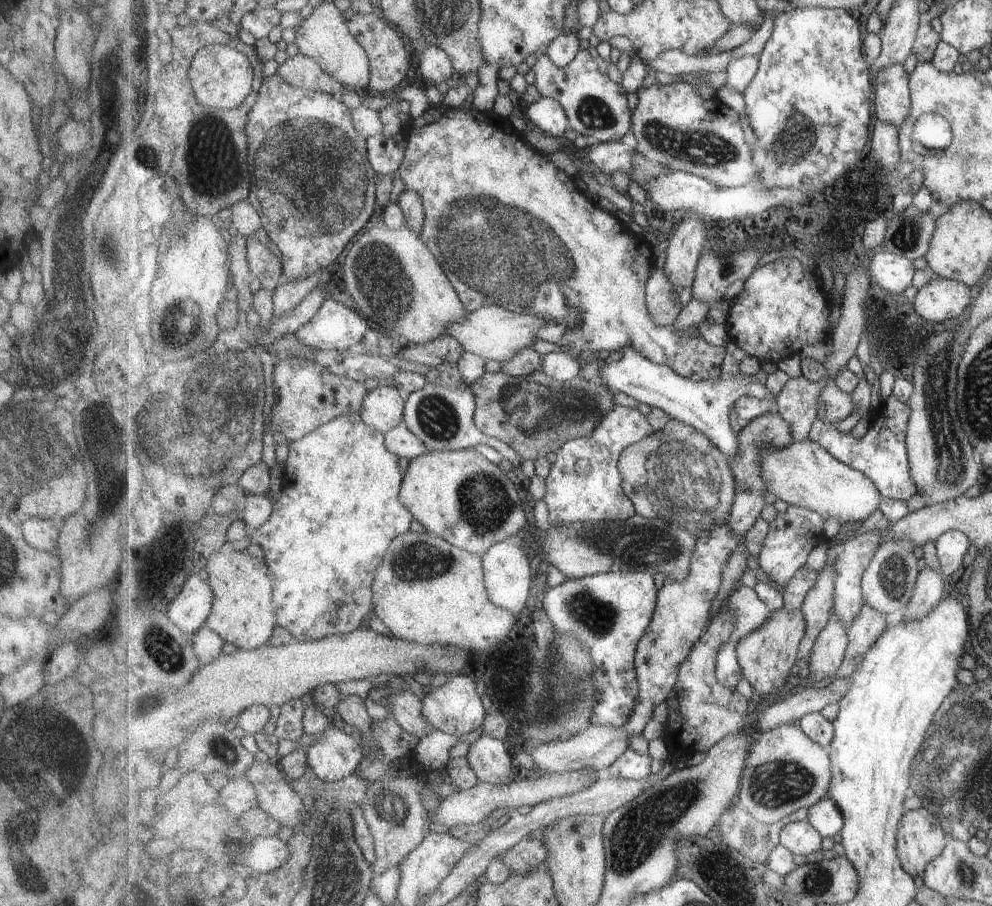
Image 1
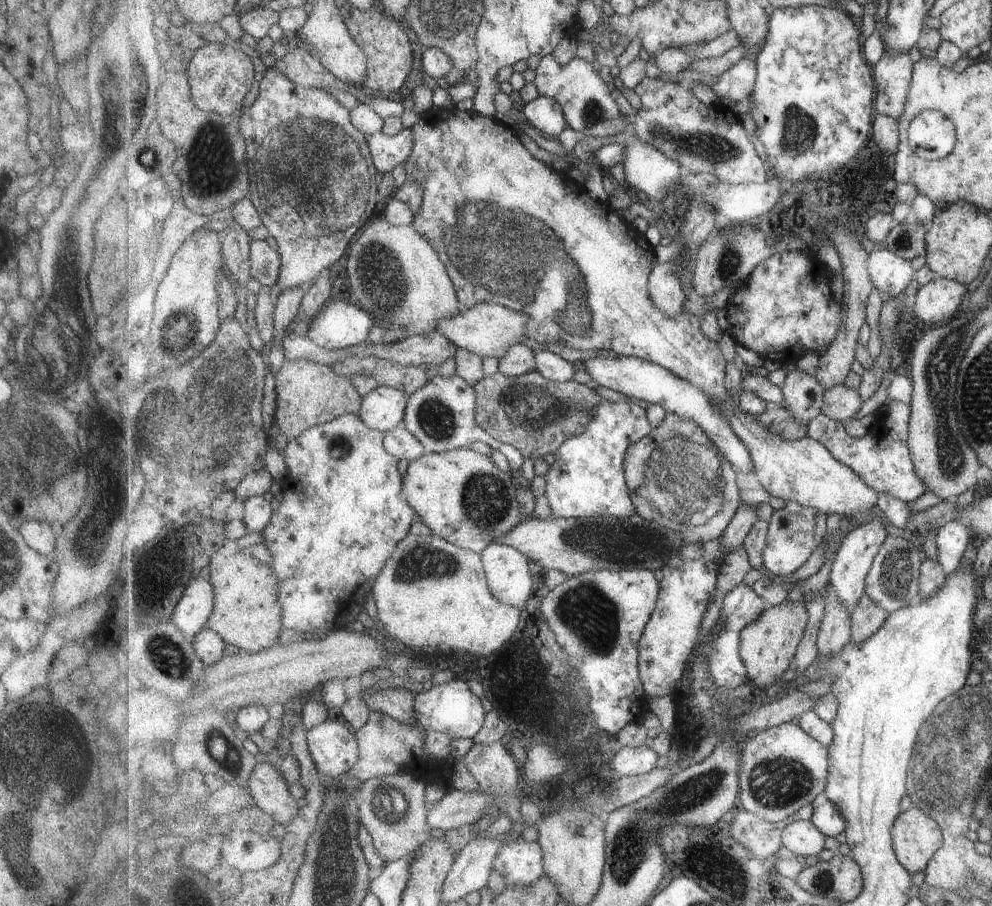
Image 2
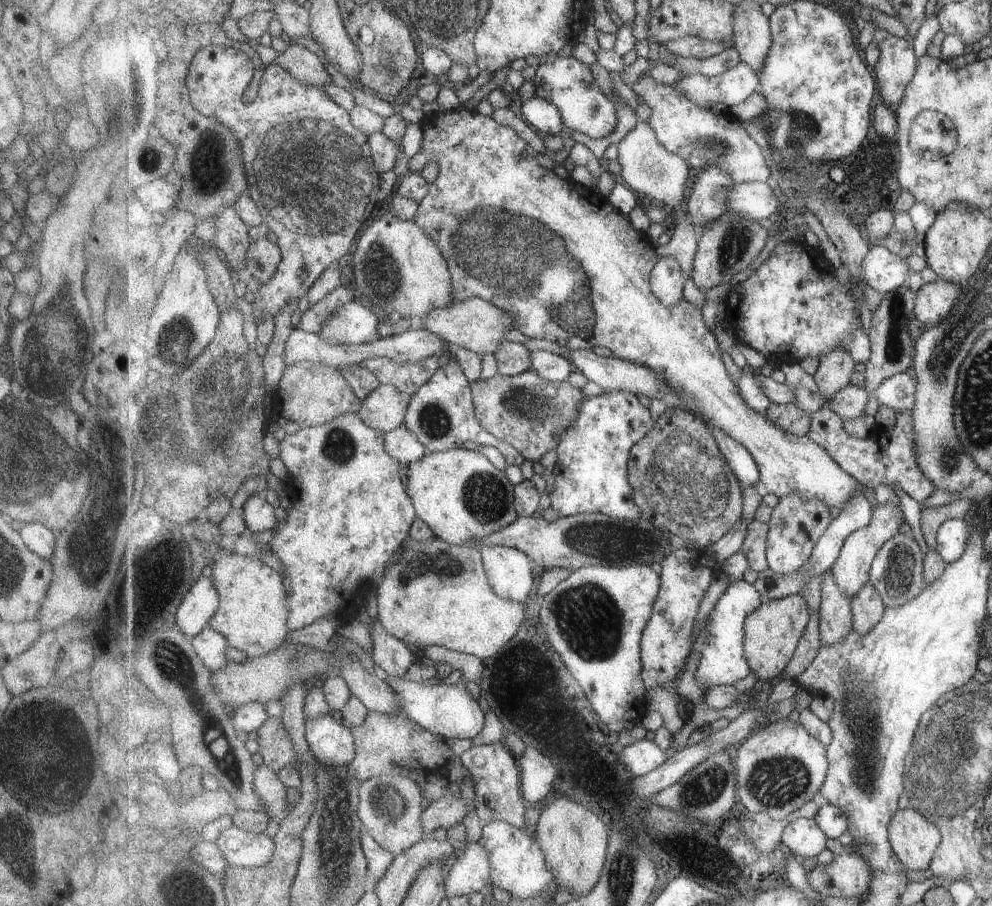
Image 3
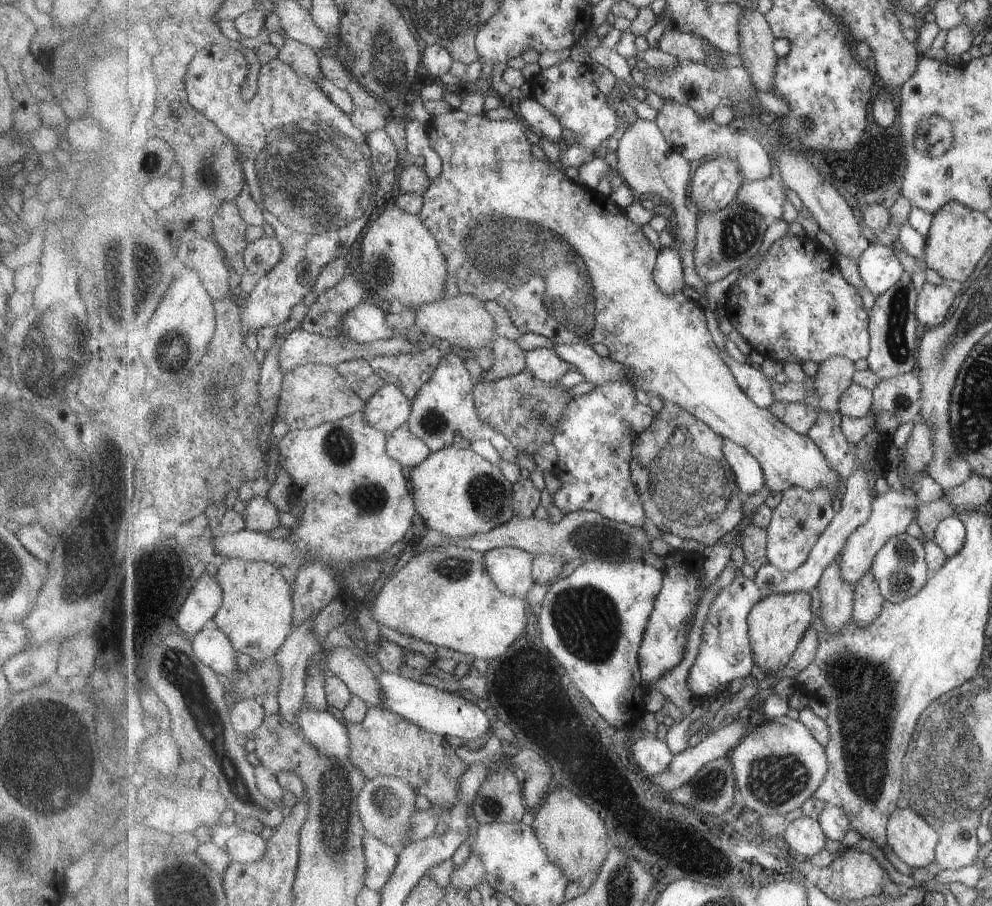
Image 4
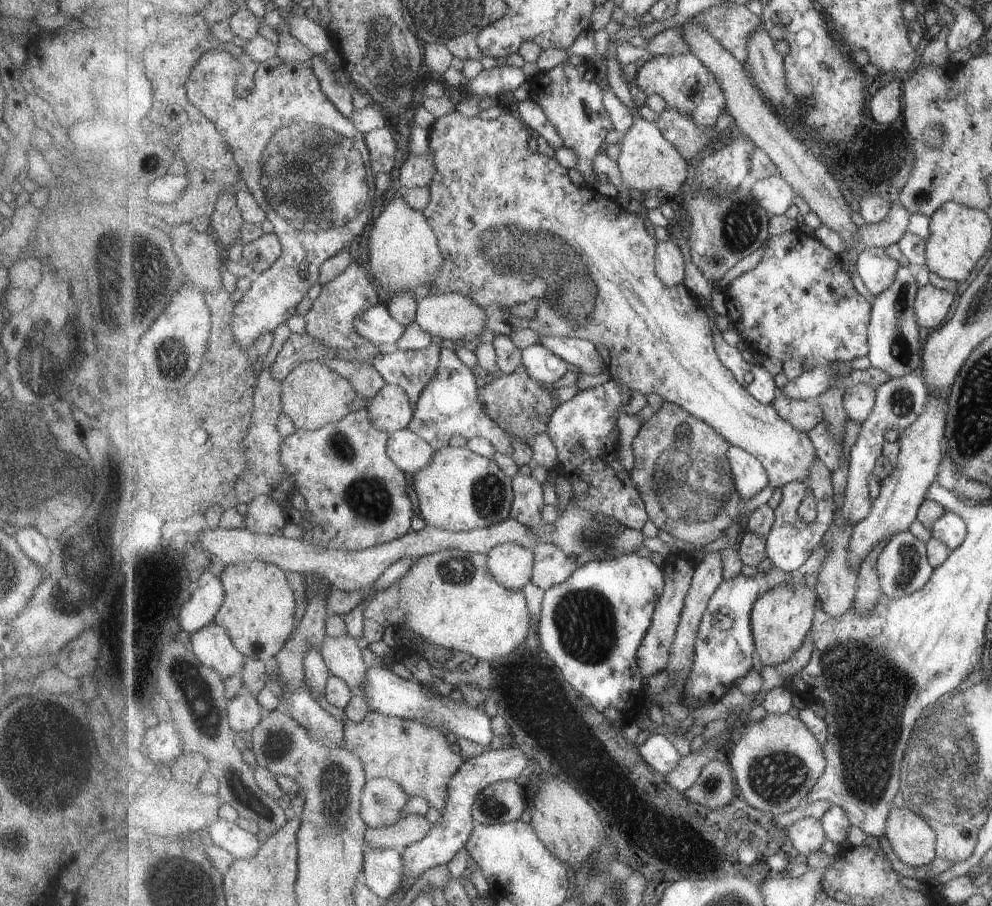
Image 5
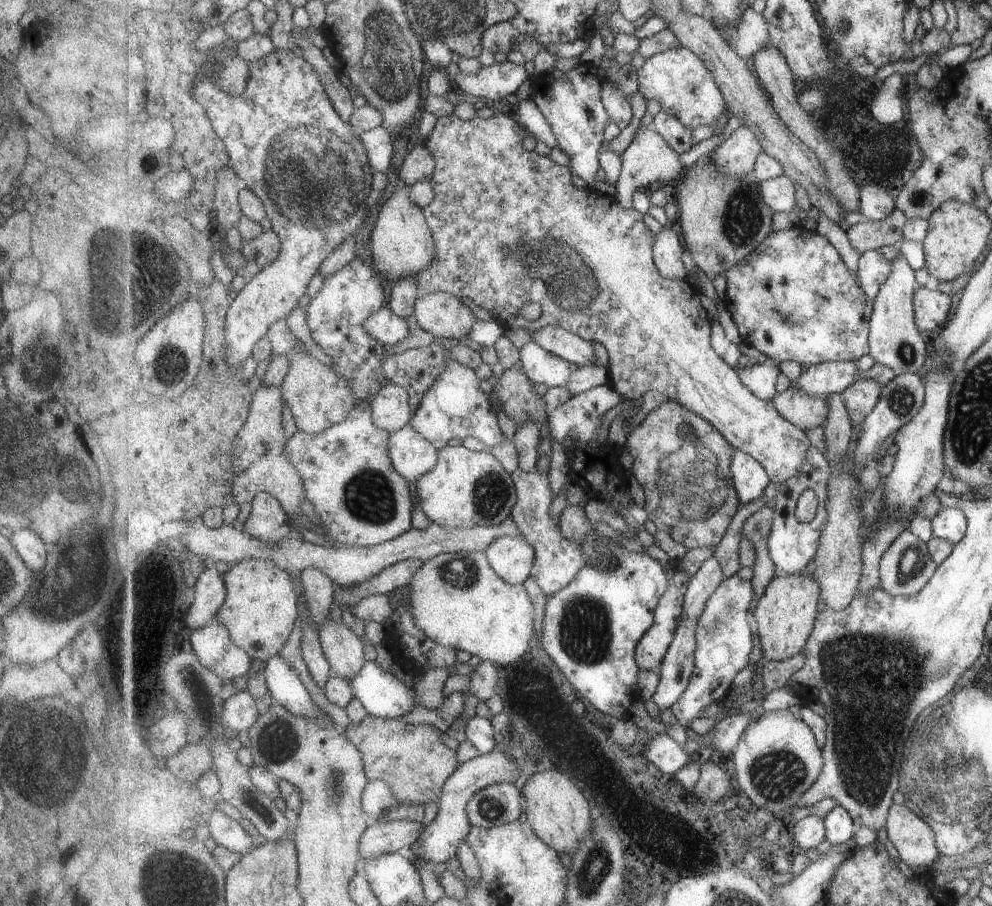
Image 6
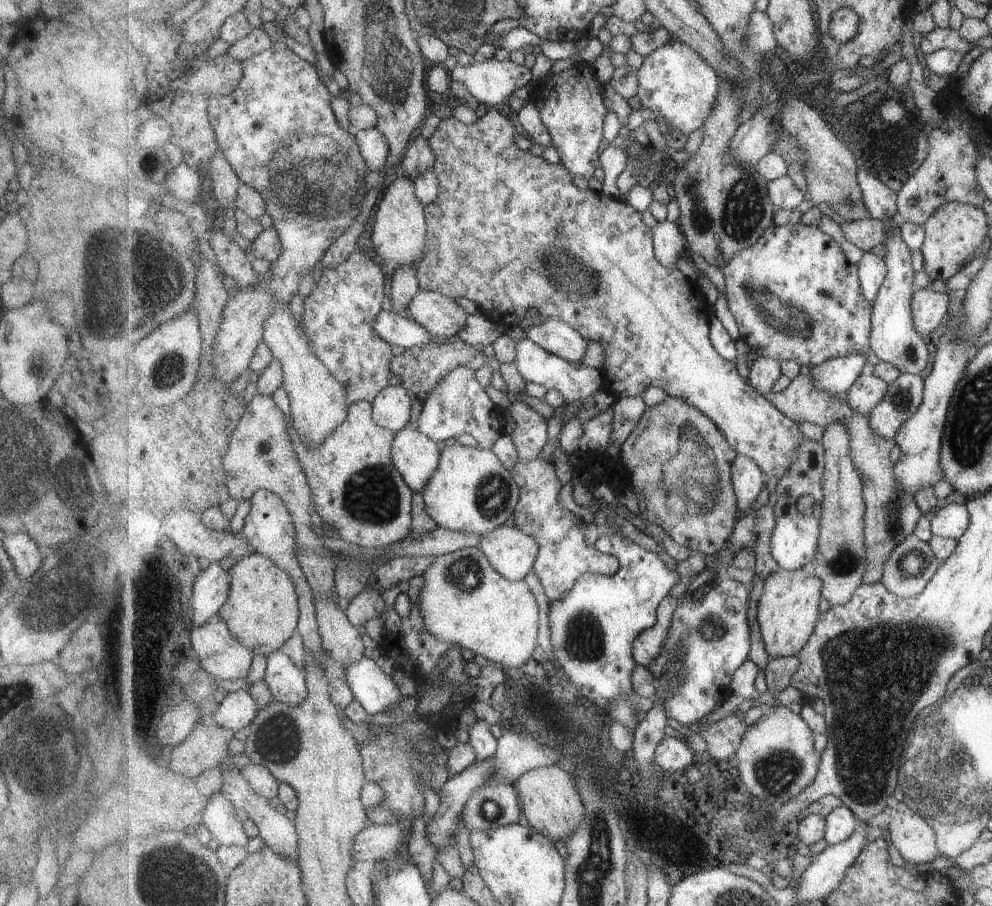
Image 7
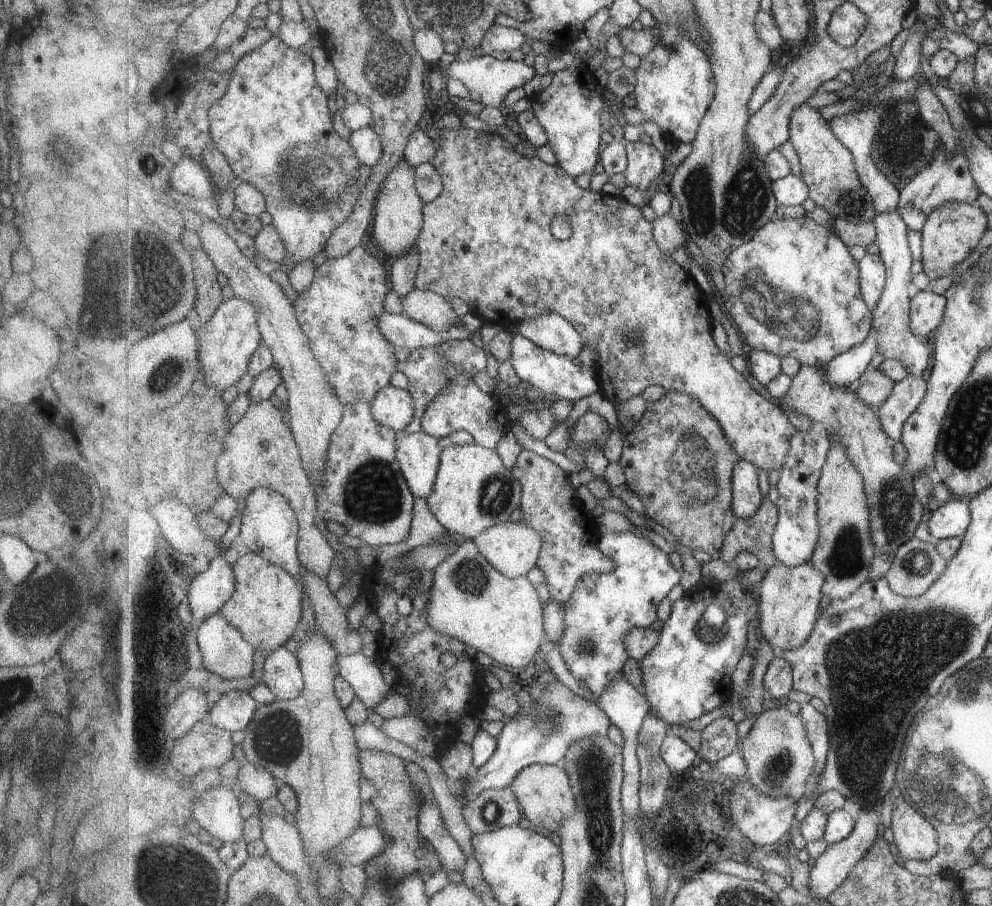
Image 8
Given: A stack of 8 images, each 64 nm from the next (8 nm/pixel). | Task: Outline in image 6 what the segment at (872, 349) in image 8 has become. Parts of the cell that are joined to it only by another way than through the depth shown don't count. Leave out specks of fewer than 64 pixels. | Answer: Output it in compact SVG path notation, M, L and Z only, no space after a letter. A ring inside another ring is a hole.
M854 361L819 363L811 365L792 381L792 387L814 397L825 398L835 393L843 395L844 390L856 381L859 372Z

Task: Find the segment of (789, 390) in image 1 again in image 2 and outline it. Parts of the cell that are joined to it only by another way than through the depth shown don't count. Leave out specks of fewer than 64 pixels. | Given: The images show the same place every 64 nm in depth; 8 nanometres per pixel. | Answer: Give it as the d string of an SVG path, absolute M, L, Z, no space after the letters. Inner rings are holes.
M798 368L791 370L791 372L787 371L783 394L785 394L783 408L787 408L789 414L797 422L811 422L824 412L826 390L823 388L823 384L817 380L816 376L809 376Z

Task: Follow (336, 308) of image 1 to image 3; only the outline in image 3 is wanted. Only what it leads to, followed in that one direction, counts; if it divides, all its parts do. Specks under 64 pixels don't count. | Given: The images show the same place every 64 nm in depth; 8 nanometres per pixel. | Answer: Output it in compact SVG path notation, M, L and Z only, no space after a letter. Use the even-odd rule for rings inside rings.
M360 300L341 306L321 328L319 336L331 344L359 345L379 340L381 318Z

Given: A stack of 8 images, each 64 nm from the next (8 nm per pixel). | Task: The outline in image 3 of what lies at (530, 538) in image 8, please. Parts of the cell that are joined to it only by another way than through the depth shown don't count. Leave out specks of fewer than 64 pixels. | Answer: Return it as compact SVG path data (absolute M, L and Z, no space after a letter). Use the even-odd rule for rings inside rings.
M491 546L481 552L493 590L505 600L527 602L535 584L532 559L521 550L505 546Z

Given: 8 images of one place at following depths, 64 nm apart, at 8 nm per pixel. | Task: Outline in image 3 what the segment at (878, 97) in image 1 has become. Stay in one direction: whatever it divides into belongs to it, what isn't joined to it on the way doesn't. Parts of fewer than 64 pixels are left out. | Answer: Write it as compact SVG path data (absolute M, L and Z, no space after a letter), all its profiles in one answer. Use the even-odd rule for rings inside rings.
M871 20L868 21L875 25L872 41L875 42L875 44L879 46L879 50L881 50L880 62L874 69L874 74L876 75L878 85L880 87L881 100L879 102L880 104L883 104L883 106L887 106L887 108L891 108L893 112L897 113L899 106L901 106L901 102L903 102L903 96L905 96L905 88L907 88L909 82L912 82L915 74L917 74L919 59L911 42L894 36L893 34L886 32L884 29L878 28L877 25Z

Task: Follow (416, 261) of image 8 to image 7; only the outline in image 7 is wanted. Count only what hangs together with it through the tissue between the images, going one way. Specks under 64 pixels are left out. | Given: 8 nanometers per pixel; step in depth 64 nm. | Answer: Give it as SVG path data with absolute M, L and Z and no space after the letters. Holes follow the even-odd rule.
M404 267L397 269L391 276L389 297L396 311L407 310L412 300L419 294L421 288L417 271L417 267Z

